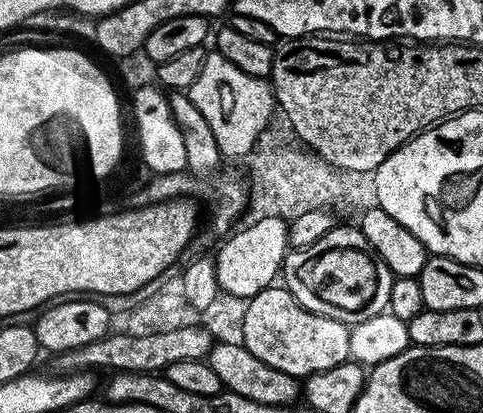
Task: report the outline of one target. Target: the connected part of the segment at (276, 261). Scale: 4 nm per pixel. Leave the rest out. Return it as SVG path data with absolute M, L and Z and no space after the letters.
M267 216L249 229L227 237L219 245L220 253L214 256L221 293L251 298L269 287L275 281L272 279L281 275L284 258L290 251L289 227L289 221L283 216Z

